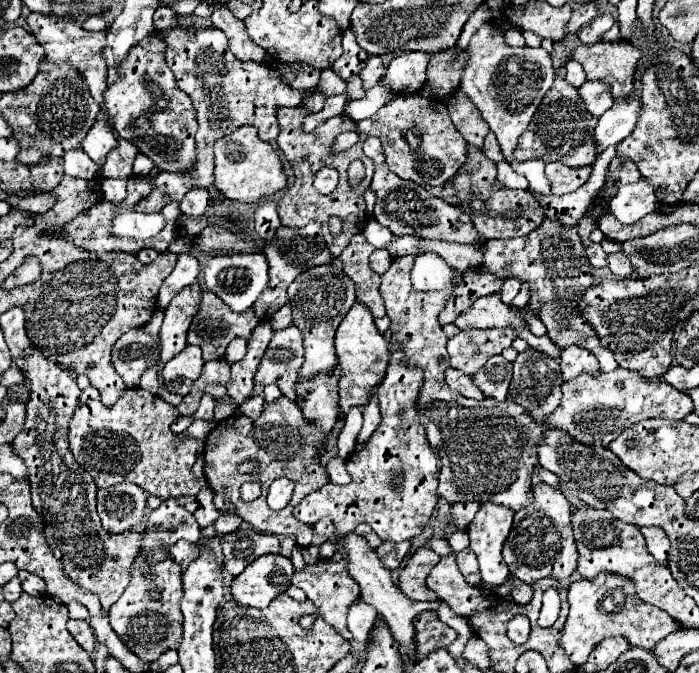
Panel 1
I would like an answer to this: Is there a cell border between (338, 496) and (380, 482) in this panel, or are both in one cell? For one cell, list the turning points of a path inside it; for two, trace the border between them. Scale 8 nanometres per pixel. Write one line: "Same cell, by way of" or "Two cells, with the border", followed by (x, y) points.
Same cell, by way of (360, 490)

